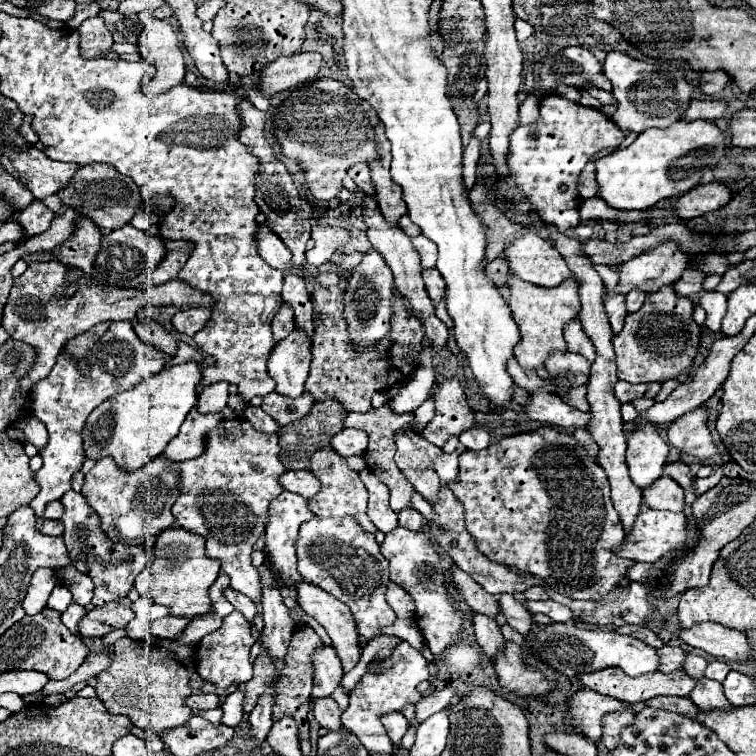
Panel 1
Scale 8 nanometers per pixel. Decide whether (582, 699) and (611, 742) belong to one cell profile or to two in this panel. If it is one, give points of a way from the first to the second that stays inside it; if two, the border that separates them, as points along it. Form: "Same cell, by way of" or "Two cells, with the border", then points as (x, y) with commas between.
Two cells, with the border (599, 744), (599, 741), (602, 736), (603, 716), (614, 711), (632, 709)

